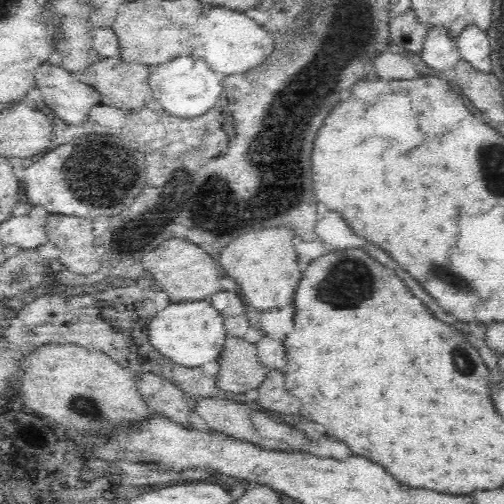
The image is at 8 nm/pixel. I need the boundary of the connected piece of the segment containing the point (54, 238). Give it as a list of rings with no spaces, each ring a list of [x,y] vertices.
[[[64,214],[47,216],[45,231],[48,240],[62,250],[57,263],[70,268],[76,274],[92,274],[102,266],[96,252],[97,240],[92,235],[92,220]]]

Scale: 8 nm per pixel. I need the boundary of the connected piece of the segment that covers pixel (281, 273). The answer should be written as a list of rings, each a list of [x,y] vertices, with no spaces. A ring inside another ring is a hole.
[[[270,227],[246,232],[242,238],[230,240],[230,244],[222,250],[222,268],[239,284],[239,293],[248,305],[261,312],[266,308],[284,306],[293,300],[302,276],[295,249],[296,238],[292,228]]]

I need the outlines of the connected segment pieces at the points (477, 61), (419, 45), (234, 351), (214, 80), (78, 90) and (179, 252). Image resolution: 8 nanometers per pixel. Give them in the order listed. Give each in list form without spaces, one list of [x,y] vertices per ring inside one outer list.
[[[468,26],[455,41],[462,60],[469,62],[480,72],[490,72],[492,52],[487,33],[478,26]]]
[[[411,8],[392,17],[389,24],[393,43],[398,45],[404,52],[418,52],[423,49],[427,28],[418,21],[414,10]]]
[[[227,337],[224,350],[219,360],[221,370],[218,372],[218,387],[224,391],[232,392],[234,395],[246,393],[250,390],[257,390],[266,379],[269,368],[261,363],[254,343],[248,343],[242,338]]]
[[[176,58],[156,66],[156,70],[150,74],[150,86],[166,113],[180,118],[192,118],[208,112],[218,102],[222,94],[222,78],[224,76],[212,72],[204,60]]]
[[[42,64],[35,72],[35,83],[41,90],[44,104],[48,104],[66,124],[82,124],[88,118],[90,108],[101,102],[98,90],[78,82],[73,73],[61,66]]]
[[[170,238],[170,242],[162,242],[156,250],[143,256],[141,262],[145,270],[148,270],[147,278],[154,278],[160,288],[168,293],[172,303],[199,301],[223,290],[216,262],[192,242]]]

